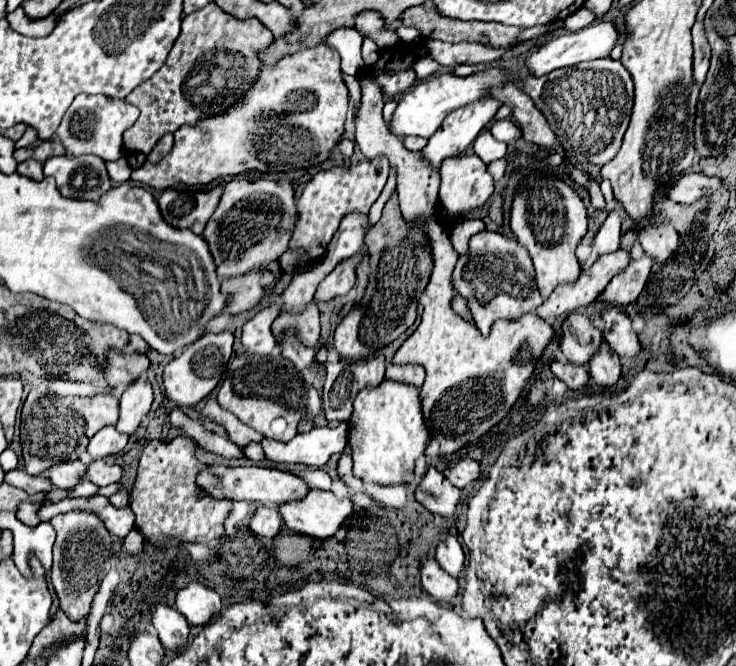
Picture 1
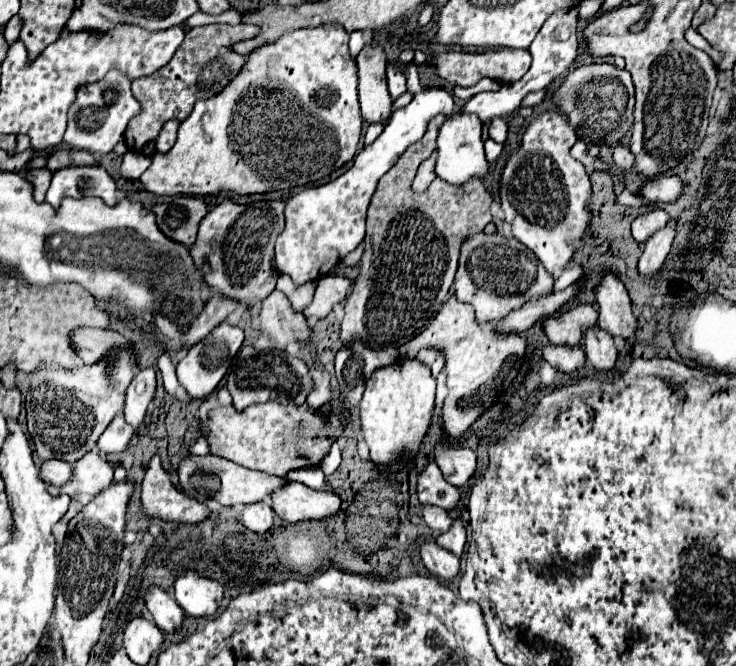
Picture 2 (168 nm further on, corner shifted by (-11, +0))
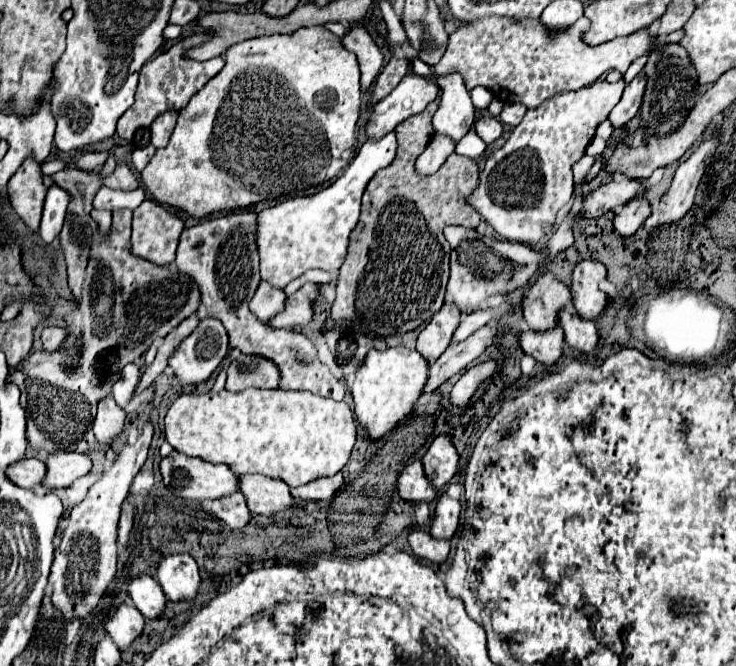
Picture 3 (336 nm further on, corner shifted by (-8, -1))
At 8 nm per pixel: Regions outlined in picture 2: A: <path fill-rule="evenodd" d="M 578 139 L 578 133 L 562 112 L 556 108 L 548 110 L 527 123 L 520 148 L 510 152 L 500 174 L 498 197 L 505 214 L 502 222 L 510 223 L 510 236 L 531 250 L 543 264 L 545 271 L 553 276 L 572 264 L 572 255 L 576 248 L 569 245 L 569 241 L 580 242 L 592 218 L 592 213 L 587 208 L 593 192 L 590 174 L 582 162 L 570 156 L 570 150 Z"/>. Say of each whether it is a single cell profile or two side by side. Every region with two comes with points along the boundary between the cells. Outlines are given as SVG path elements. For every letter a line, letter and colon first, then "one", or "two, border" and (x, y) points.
A: one

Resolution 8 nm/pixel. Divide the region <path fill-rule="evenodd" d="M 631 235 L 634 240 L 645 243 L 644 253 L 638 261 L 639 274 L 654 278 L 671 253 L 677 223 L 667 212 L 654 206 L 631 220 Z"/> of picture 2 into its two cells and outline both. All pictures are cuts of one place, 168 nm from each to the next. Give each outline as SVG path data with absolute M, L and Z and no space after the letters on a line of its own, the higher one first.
M654 206L651 210L639 214L631 220L631 235L634 240L645 243L654 232L668 225L670 216L664 210Z
M670 219L668 225L648 237L644 244L644 253L638 261L641 276L654 278L657 275L666 257L671 253L675 235L677 235L677 223Z

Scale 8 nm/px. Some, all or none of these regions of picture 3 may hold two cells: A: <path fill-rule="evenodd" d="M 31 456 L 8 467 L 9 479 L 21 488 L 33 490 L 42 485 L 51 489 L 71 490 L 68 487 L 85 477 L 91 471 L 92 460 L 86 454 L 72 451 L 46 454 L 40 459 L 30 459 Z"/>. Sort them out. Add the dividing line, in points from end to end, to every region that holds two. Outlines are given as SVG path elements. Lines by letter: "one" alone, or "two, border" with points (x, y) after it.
A: two, border (43, 458), (43, 462), (46, 465), (46, 473), (41, 481), (42, 484)

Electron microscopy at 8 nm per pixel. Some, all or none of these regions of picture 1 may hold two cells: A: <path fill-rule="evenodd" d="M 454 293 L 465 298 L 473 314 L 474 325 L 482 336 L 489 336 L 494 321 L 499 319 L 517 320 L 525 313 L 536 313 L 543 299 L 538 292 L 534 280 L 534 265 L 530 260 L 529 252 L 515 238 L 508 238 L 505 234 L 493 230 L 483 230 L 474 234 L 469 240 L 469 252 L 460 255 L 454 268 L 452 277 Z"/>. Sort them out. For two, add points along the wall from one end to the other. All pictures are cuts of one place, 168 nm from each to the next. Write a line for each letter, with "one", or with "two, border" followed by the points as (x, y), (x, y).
A: one

